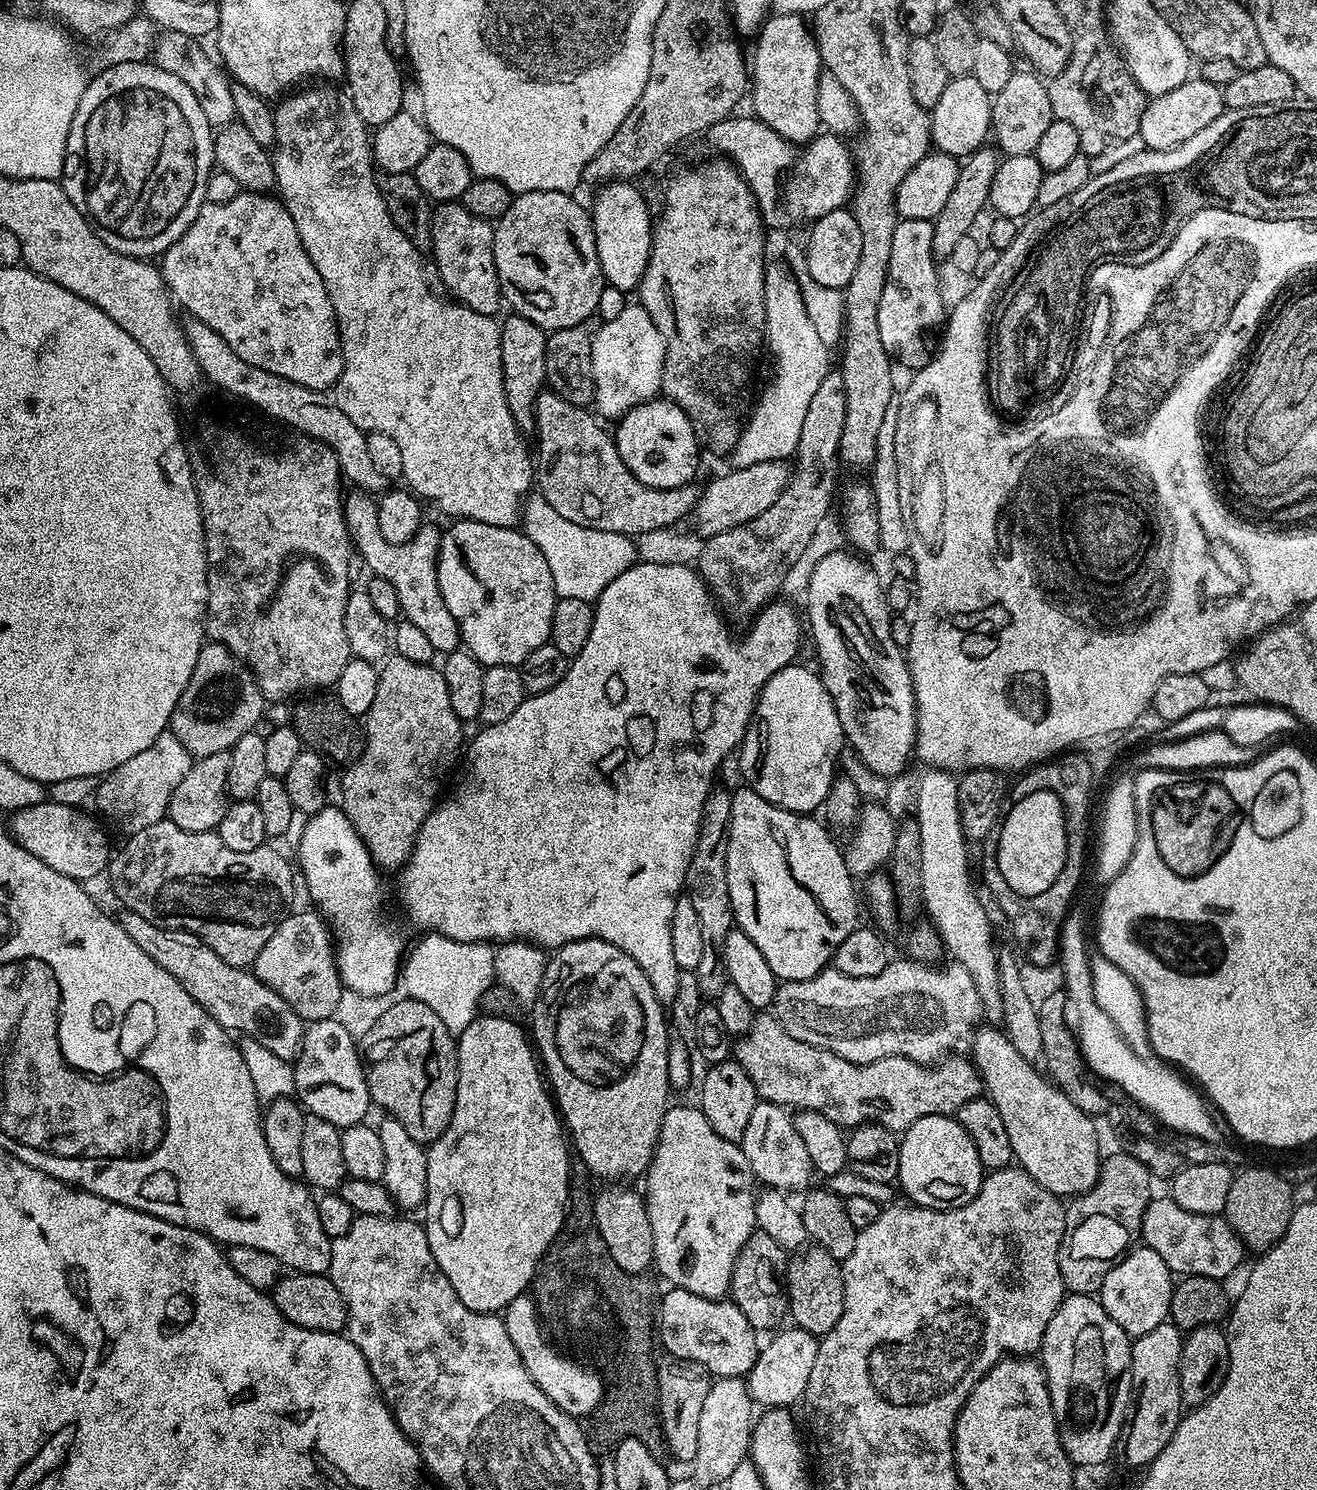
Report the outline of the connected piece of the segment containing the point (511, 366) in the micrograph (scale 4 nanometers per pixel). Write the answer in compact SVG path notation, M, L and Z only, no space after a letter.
M509 314L500 324L500 337L502 338L502 374L506 386L506 400L510 406L510 414L514 414L514 422L519 426L521 433L532 434L536 431L536 399L539 398L546 381L546 342L549 333L539 328L534 322L515 314Z

